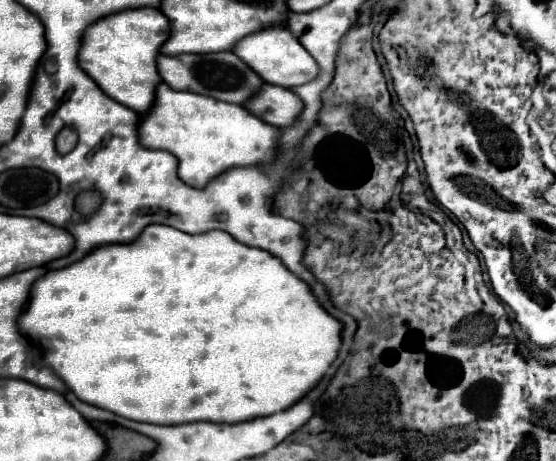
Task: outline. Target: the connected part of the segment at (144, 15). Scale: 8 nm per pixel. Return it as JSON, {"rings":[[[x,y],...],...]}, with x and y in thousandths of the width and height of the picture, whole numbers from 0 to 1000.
{"rings":[[[246,17],[232,26],[210,26],[182,39],[153,65],[142,108],[142,143],[185,191],[192,208],[236,234],[246,247],[264,247],[275,234],[282,187],[290,165],[282,152],[282,121],[290,100],[308,74],[308,52],[282,17]]]}

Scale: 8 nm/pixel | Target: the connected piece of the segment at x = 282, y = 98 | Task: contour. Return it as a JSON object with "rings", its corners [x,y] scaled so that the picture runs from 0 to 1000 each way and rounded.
{"rings":[[[487,182],[469,208],[462,208],[462,217],[455,217],[455,226],[448,226],[444,239],[491,273],[520,278],[545,247],[545,217],[520,191]]]}

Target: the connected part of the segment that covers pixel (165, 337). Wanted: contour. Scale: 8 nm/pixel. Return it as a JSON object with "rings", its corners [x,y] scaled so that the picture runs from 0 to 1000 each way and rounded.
{"rings":[[[272,486],[254,503],[254,512],[239,529],[200,529],[189,538],[174,538],[121,581],[85,590],[67,616],[59,616],[59,633],[52,642],[49,677],[38,681],[38,720],[56,729],[77,755],[77,781],[117,824],[121,842],[156,876],[189,885],[221,907],[243,915],[268,920],[336,920],[336,915],[387,915],[387,920],[430,920],[473,902],[487,902],[495,894],[516,889],[549,863],[588,811],[603,777],[613,759],[613,716],[617,703],[599,690],[567,646],[559,625],[527,590],[520,590],[502,560],[484,547],[469,547],[466,538],[448,538],[408,503],[372,503],[372,508],[333,508],[326,499]]]}

